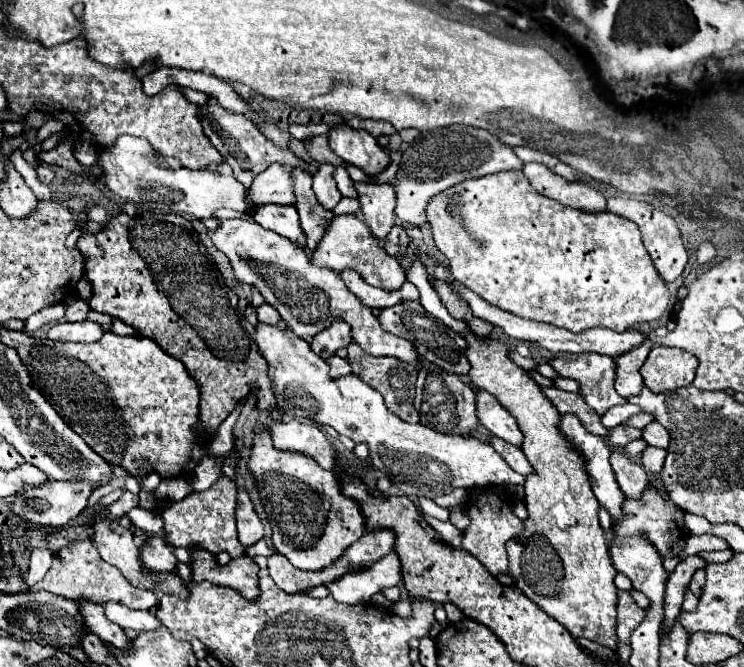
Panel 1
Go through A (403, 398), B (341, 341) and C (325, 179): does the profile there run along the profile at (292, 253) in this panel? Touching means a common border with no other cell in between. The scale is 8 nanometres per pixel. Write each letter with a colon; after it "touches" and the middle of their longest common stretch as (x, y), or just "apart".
A: touches (383, 355)
B: touches (331, 324)
C: apart

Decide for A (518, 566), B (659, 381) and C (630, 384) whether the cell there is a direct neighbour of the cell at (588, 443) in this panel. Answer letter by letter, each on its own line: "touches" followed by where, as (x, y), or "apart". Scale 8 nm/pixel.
A: touches (583, 459)
B: apart
C: apart

